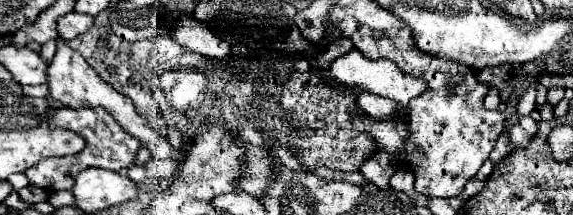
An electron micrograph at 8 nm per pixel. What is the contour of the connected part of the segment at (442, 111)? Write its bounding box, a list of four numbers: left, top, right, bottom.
[336,19,504,197]

